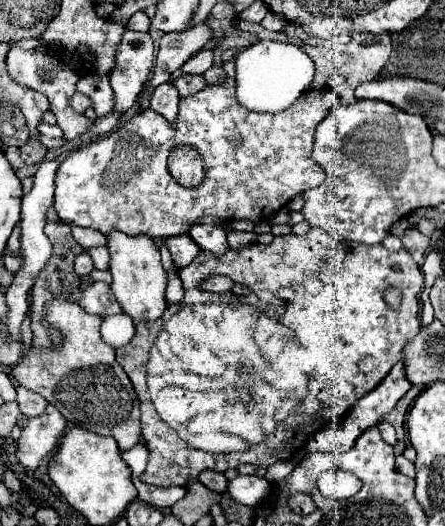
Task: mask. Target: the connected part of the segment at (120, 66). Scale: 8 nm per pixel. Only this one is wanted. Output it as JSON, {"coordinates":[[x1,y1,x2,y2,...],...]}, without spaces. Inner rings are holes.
{"coordinates":[[126,31,124,39,120,41,120,47,116,51,116,65,112,69,112,89,114,89,114,97,116,97,116,105,114,109,120,113,126,113,138,99,140,91,144,89,150,71,154,65,154,43,152,37,148,33,134,33,134,31]]}

